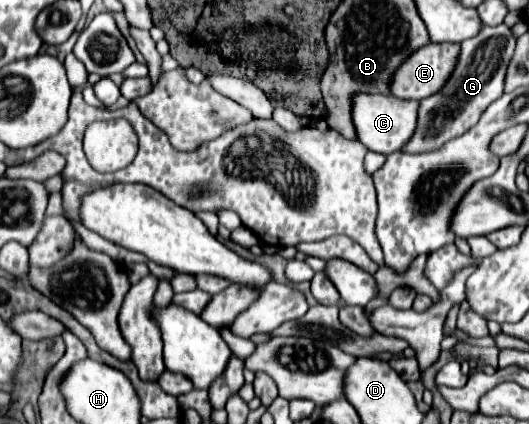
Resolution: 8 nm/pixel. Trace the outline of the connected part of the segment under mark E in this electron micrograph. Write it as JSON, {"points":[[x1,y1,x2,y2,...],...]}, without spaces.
{"points":[[428,44,414,52,394,74,394,82,390,86,392,94,402,100,422,100,430,94,438,94,442,86,446,86,446,78,454,72,454,66,458,64,460,44]]}

